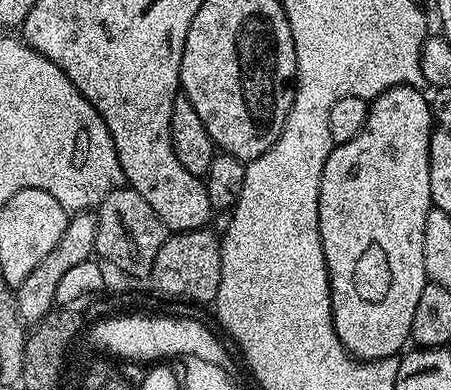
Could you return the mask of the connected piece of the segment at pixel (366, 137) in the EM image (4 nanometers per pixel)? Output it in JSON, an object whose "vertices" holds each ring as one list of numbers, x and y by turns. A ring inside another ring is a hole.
{"vertices":[[396,85,375,94,362,131,354,139,336,145,322,167,318,227,332,292,332,322,340,342,362,361,396,357,409,344,414,310,422,287,429,284,422,263,422,235,426,215,434,208,430,199,430,139,434,118,429,98,420,92,411,85]]}

